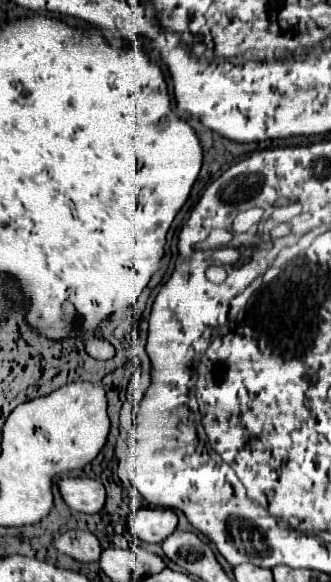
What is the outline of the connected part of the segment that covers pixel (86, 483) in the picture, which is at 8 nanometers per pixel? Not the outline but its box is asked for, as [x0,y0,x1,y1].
[57,477,105,513]

